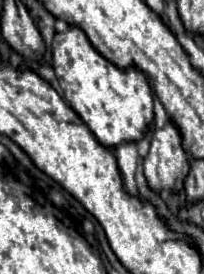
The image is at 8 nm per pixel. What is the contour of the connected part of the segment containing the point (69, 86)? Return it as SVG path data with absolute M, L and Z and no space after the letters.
M70 27L66 33L56 33L52 67L56 71L62 97L90 127L100 145L114 149L118 143L126 143L126 139L134 139L134 143L138 143L138 139L146 135L148 125L154 121L154 99L144 73L136 69L118 69L90 45L86 33L78 27Z

